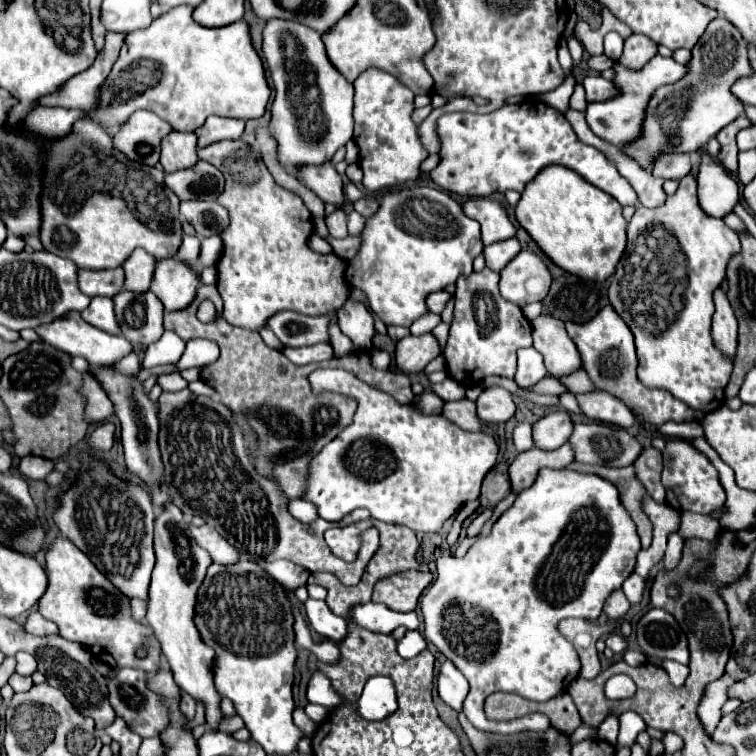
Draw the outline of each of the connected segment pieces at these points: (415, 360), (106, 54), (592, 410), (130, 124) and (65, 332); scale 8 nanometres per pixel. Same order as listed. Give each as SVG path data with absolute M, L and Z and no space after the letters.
M424 333L418 337L408 335L398 341L394 361L396 361L396 367L404 373L418 373L440 353L442 353L440 343L432 333Z
M108 33L106 35L106 45L98 53L94 65L80 73L74 75L56 95L46 95L40 105L48 107L72 107L72 109L86 109L94 111L96 103L100 101L100 83L108 77L108 71L112 69L112 63L116 63L120 47L124 43L124 33Z
M594 389L590 393L576 395L576 401L578 401L582 413L594 421L612 423L612 425L618 425L624 429L628 429L636 423L630 409L618 397L614 397L608 391Z
M140 109L126 119L116 131L112 131L114 147L128 155L132 161L144 165L156 165L160 157L160 143L164 135L172 133L172 125L160 119L156 113Z
M70 311L64 319L54 319L52 323L44 323L40 327L34 329L40 339L44 339L48 345L54 345L56 349L76 357L82 355L88 359L90 365L110 365L120 361L124 355L128 355L134 347L128 343L128 339L124 337L116 337L116 335L108 335L106 331L100 331L98 327L92 327L88 323L84 323L84 319L80 319L78 311Z

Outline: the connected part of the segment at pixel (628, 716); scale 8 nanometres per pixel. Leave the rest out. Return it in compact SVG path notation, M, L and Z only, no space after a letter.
M624 711L620 715L620 735L616 741L616 747L630 747L636 741L636 735L640 731L646 729L644 719L640 719L640 715L636 715L636 711Z

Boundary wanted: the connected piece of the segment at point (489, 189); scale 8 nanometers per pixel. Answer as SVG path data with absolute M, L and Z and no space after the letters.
M538 99L504 105L488 115L448 113L438 121L438 135L442 141L442 161L430 177L444 191L464 197L488 197L492 193L506 193L508 189L522 193L540 169L556 163L576 171L588 183L606 191L622 205L640 207L636 191L616 171L614 163L608 163L608 159L604 159L604 155L600 155L594 147L580 143L572 125L564 119L564 113Z

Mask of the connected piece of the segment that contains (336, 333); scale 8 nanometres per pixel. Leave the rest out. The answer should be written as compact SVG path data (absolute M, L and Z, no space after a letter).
M330 313L332 317L332 323L330 323L330 345L334 347L336 351L336 357L346 357L346 355L352 355L356 351L354 343L350 341L350 337L346 337L340 329L338 329L338 323L336 323L336 313Z

